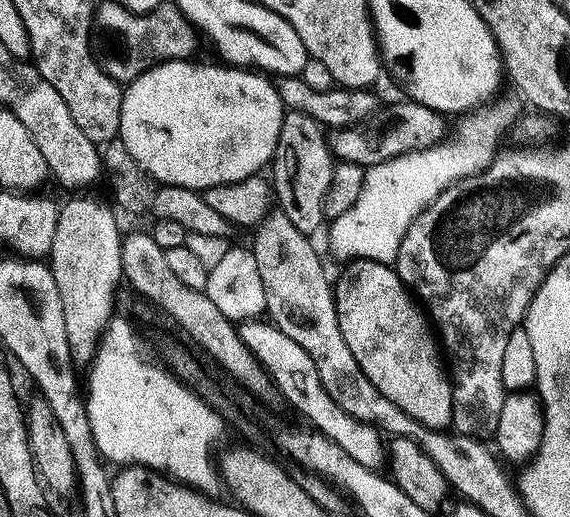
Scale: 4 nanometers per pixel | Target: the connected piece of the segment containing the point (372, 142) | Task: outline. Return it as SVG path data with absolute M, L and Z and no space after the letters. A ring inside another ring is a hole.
M407 99L404 102L404 105L391 105L388 109L386 106L378 115L364 121L362 125L356 125L354 129L334 130L329 137L332 154L340 162L357 164L364 170L369 170L376 169L379 165L389 163L398 157L404 157L410 153L424 153L426 149L434 149L435 146L444 144L448 136L446 135L448 118L444 114L434 113L429 107L418 105L416 101Z

